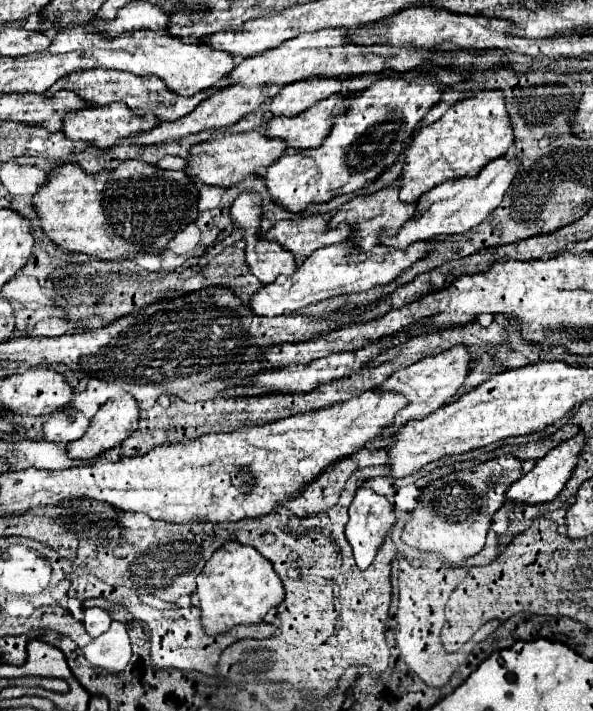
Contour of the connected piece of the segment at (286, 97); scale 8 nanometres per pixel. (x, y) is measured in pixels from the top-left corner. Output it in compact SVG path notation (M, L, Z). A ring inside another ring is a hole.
M308 77L284 85L280 93L268 103L270 115L292 117L300 111L312 107L314 103L338 93L342 89L336 77Z

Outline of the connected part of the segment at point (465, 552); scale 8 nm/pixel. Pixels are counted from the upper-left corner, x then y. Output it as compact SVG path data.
M504 455L430 481L422 489L418 507L410 513L410 521L402 529L402 541L412 549L442 557L446 567L458 567L464 559L476 555L484 547L492 517L496 509L506 503L504 491L520 477L522 461Z

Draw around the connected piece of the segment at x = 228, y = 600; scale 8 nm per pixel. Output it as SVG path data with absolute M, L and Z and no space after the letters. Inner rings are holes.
M228 541L222 545L210 561L206 561L202 573L196 577L198 589L196 595L200 599L202 625L208 635L218 635L234 625L252 625L260 623L264 615L278 607L284 599L284 587L280 577L276 575L272 563L262 557L254 547L242 545L238 541Z

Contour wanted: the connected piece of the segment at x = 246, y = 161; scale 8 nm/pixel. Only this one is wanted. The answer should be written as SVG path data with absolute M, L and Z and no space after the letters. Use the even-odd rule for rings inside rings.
M248 131L248 133L238 133L238 135L214 135L208 141L194 145L190 149L190 159L186 173L190 177L196 177L198 181L206 185L216 185L216 187L232 187L238 181L242 181L250 173L258 173L260 169L270 167L284 151L288 145L280 139L270 139L258 131Z

